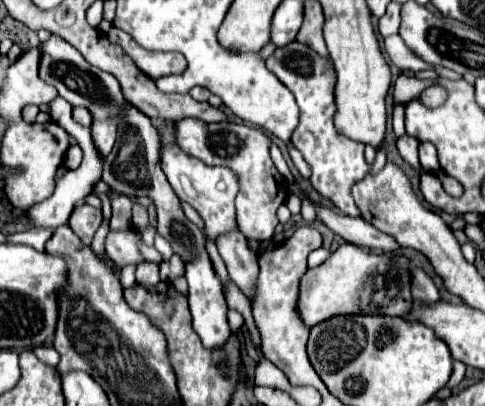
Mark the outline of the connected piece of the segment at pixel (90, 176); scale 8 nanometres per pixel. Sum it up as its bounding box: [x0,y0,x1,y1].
[29,98,103,228]

